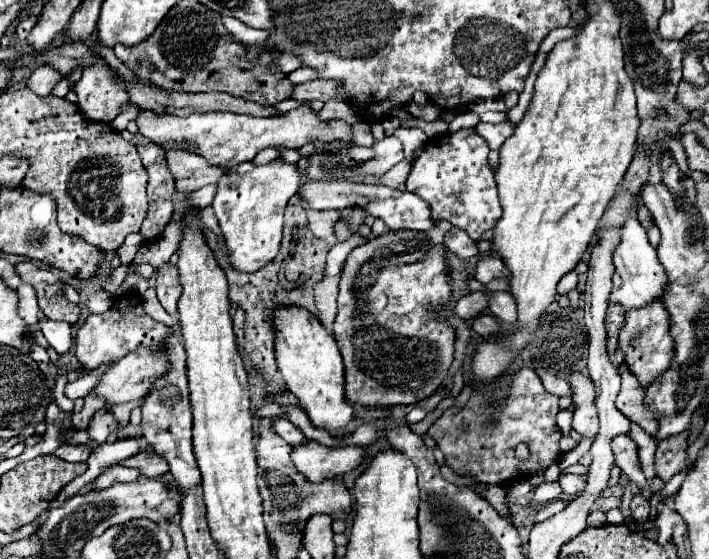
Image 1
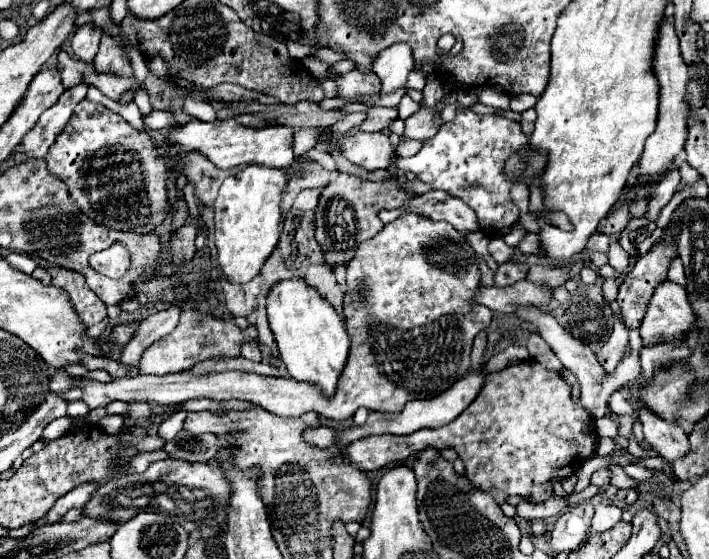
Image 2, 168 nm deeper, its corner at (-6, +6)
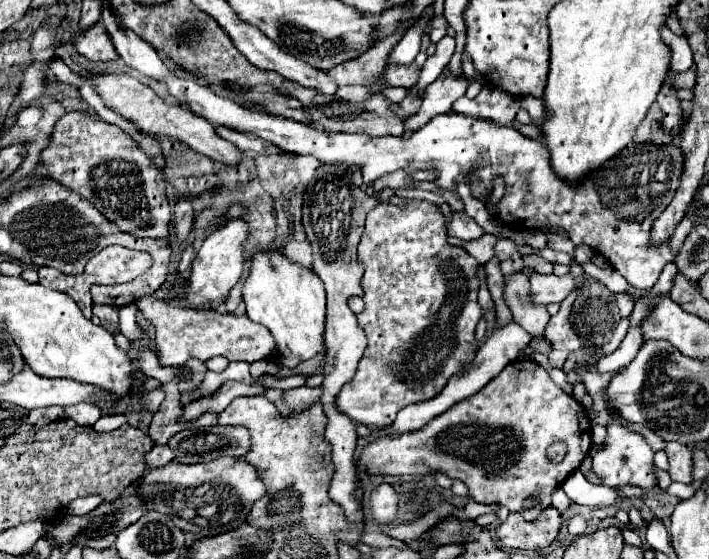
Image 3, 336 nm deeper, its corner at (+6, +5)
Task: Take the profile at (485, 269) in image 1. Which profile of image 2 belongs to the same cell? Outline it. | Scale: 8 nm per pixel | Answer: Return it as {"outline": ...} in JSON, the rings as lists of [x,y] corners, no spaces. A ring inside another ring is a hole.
{"outline":[[[508,260],[508,262],[498,266],[498,270],[494,274],[494,284],[496,286],[510,286],[510,284],[514,284],[518,280],[524,280],[526,272],[528,272],[528,264]]]}

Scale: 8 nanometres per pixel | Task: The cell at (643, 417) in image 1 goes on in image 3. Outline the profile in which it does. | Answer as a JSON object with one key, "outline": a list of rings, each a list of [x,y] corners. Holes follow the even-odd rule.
{"outline":[[[668,443],[666,455],[670,459],[670,477],[678,483],[692,483],[692,451],[680,443]]]}

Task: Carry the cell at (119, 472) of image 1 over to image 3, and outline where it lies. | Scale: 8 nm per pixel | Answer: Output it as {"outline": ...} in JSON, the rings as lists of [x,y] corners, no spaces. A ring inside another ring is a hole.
{"outline":[[[156,445],[150,455],[146,455],[146,467],[164,467],[164,463],[174,461],[174,453],[168,445]]]}

